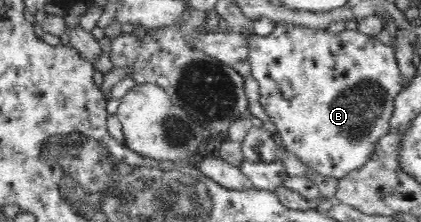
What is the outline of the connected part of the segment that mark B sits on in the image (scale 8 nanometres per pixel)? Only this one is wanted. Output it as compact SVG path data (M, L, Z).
M276 22L270 34L266 36L255 34L252 38L249 38L248 53L248 60L250 61L250 66L252 66L252 76L259 83L261 106L277 126L277 132L281 135L285 150L297 156L302 164L305 164L315 173L338 180L343 178L346 173L361 167L372 154L374 143L391 130L390 118L394 112L394 100L404 86L404 73L401 72L396 50L393 49L393 46L386 45L376 36L364 35L357 30L350 31L348 29L337 34L330 33L327 30L313 31L312 34L309 34L309 31L305 31L305 27L297 27L291 23Z

